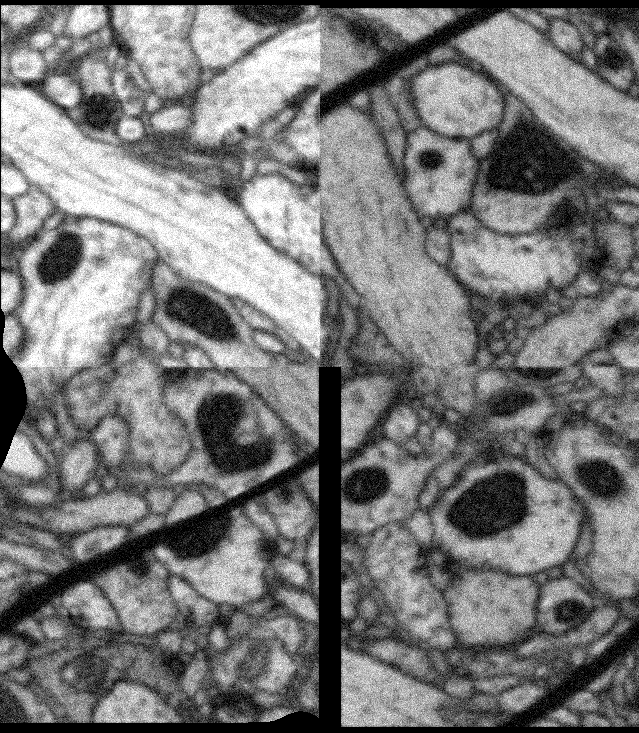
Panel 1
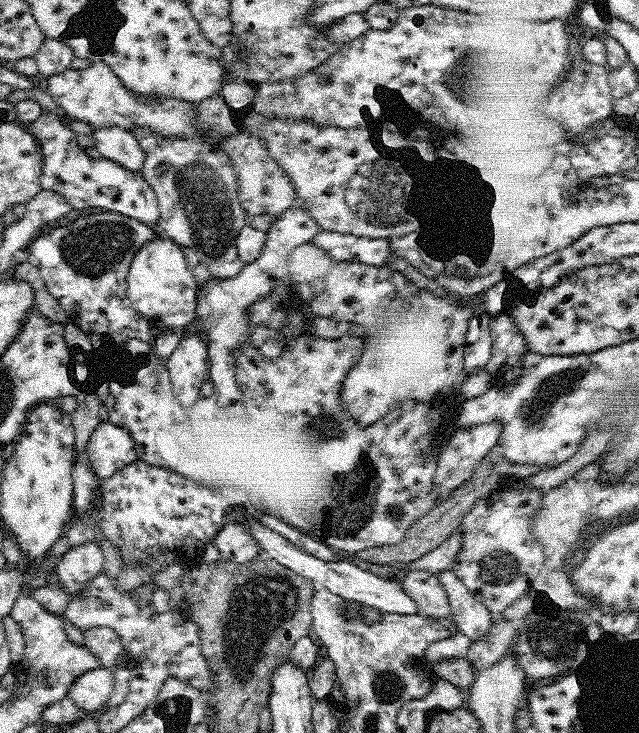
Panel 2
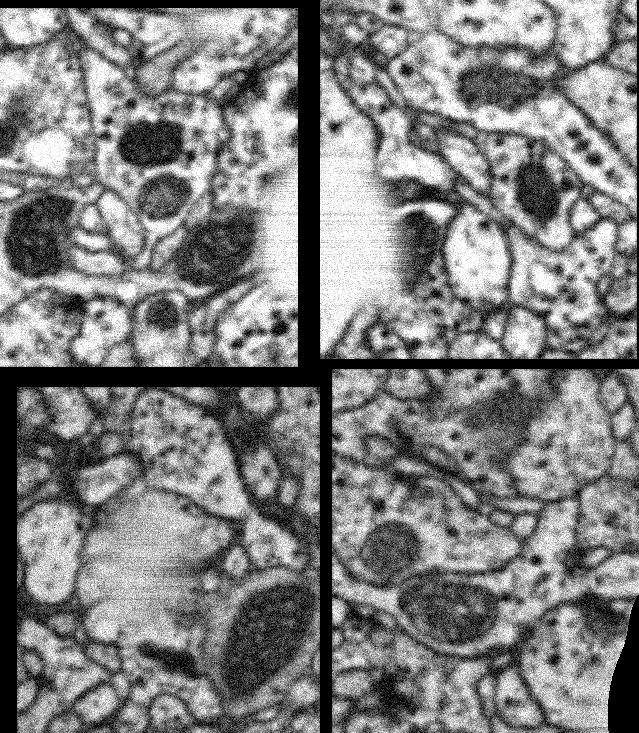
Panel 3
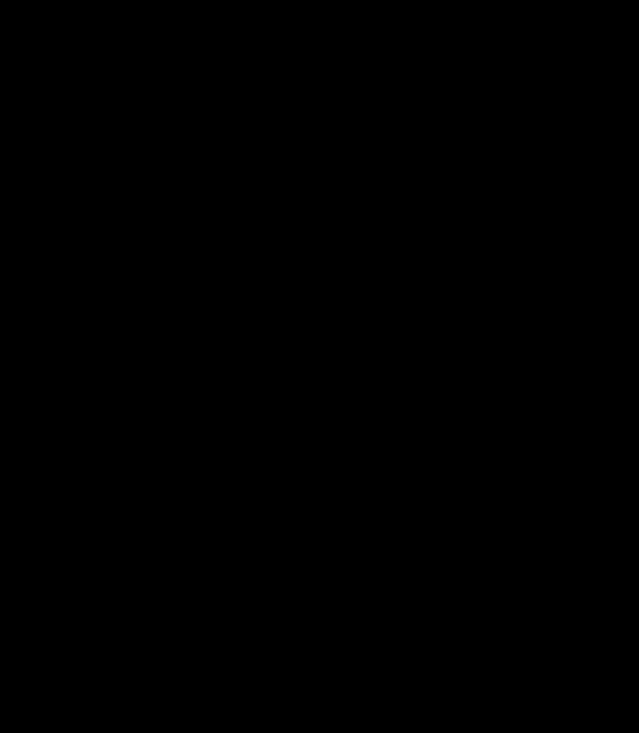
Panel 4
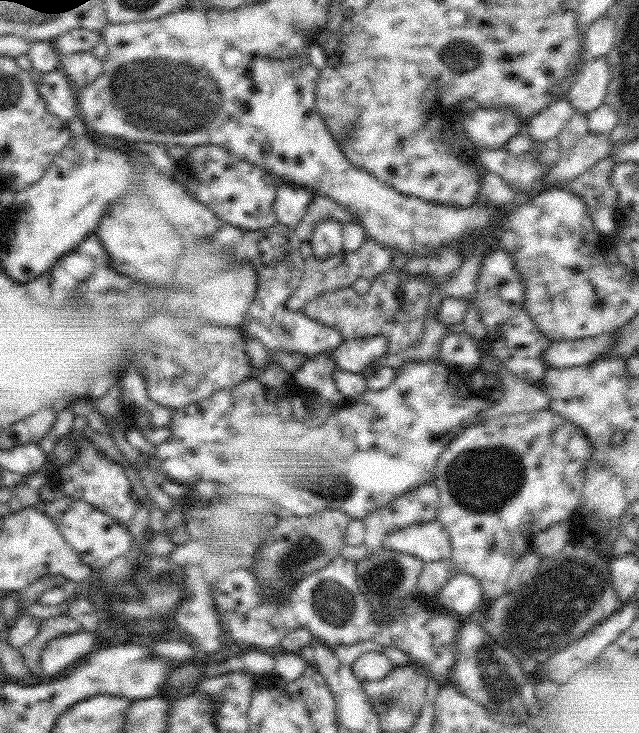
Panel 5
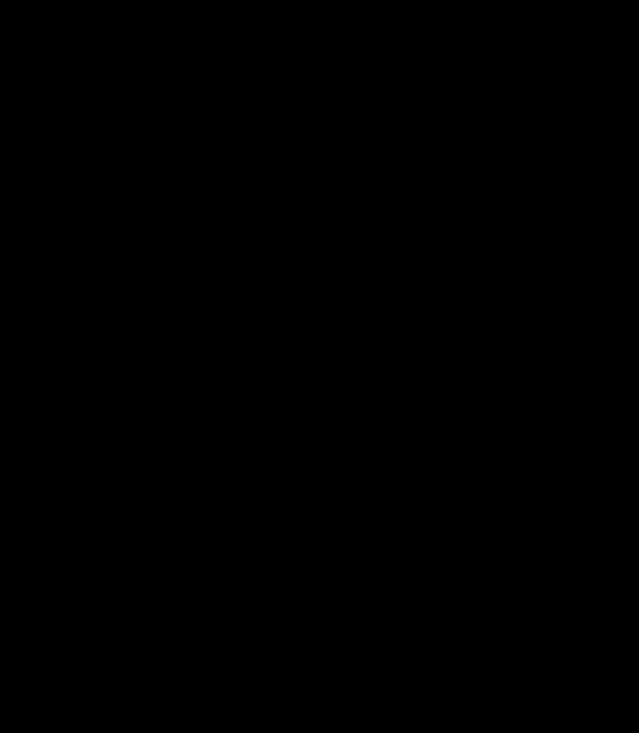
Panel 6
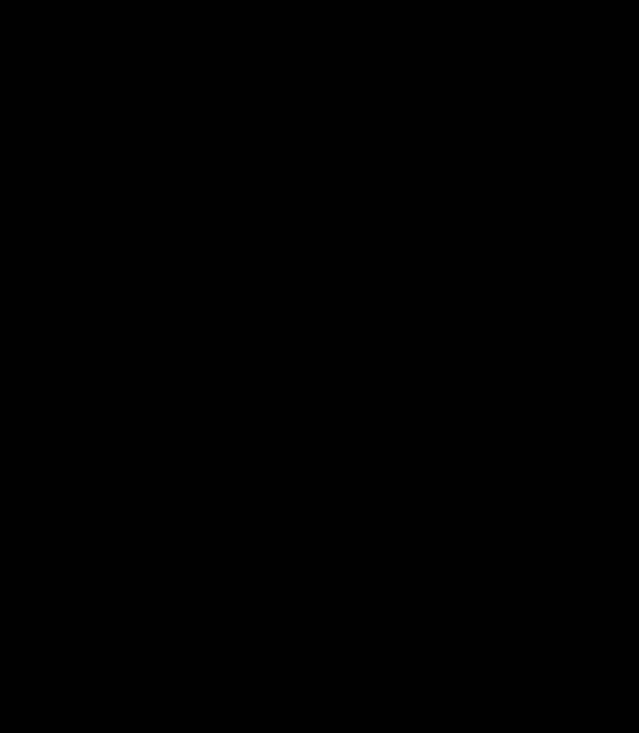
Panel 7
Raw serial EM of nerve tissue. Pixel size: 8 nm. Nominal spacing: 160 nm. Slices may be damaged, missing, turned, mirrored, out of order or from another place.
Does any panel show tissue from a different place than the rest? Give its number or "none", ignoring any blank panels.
1

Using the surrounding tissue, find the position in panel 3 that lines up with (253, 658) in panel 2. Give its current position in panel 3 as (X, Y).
(246, 692)

